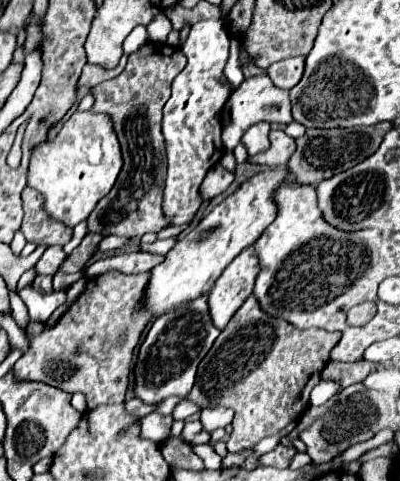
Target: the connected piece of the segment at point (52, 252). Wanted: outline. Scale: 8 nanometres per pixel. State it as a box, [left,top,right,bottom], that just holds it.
[35,246,65,276]

